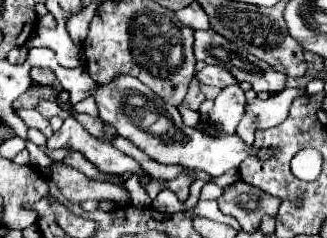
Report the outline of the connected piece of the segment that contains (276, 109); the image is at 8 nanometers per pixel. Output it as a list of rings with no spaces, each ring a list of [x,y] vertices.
[[[287,89],[287,91],[277,93],[275,97],[269,97],[267,101],[261,101],[261,99],[249,101],[245,105],[245,115],[237,127],[239,137],[245,143],[253,143],[253,135],[257,129],[279,125],[287,117],[289,107],[297,95],[299,93],[295,89]]]

